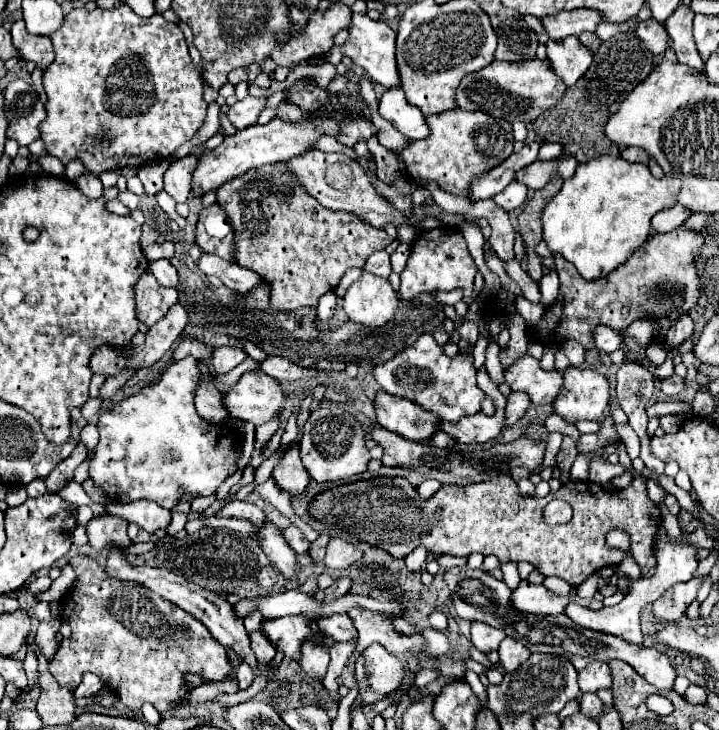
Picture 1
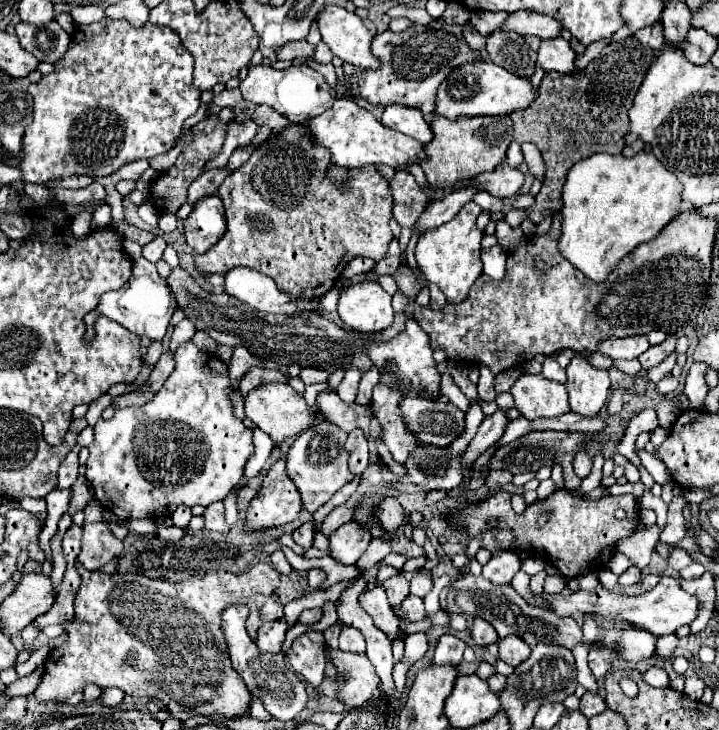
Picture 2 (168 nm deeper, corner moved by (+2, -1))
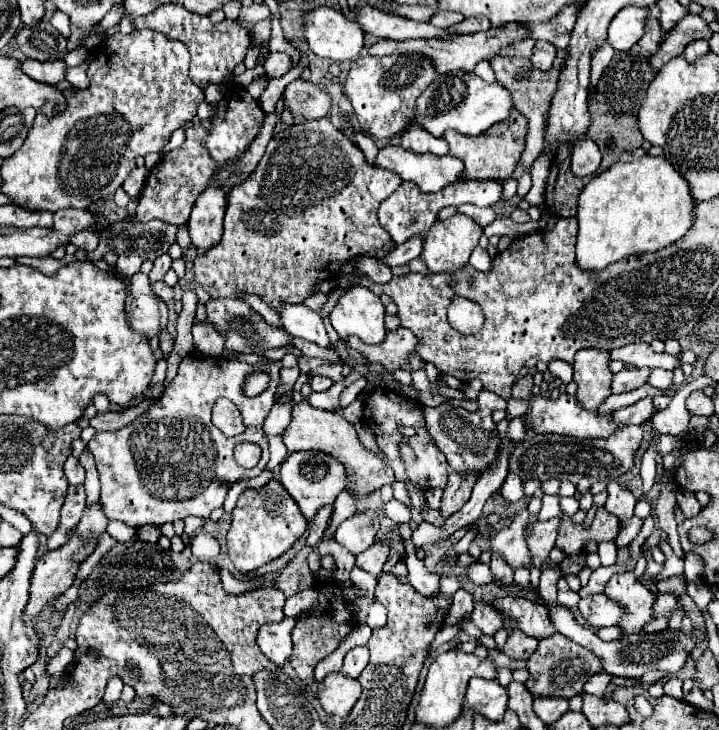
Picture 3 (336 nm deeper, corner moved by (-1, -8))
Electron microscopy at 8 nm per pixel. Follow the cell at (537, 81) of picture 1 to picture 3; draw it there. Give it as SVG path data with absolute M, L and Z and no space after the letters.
M456 71L442 73L432 81L432 85L428 85L428 89L416 101L416 119L412 123L424 127L436 137L442 137L446 129L454 129L464 135L478 135L494 123L510 117L512 109L512 93L504 85L500 85L498 81L488 83L480 79L476 73Z

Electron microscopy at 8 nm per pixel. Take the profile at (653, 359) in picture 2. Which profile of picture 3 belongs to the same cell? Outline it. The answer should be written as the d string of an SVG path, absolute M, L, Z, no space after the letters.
M644 367L644 369L622 369L612 379L612 393L628 393L628 391L638 389L640 385L644 385L648 381L650 373L652 373L650 367Z

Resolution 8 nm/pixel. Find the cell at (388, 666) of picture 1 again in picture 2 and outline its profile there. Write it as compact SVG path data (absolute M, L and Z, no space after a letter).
M329 650L329 660L333 662L337 676L345 678L345 684L337 688L337 698L345 706L363 706L379 688L379 676L375 674L375 668L367 656Z

